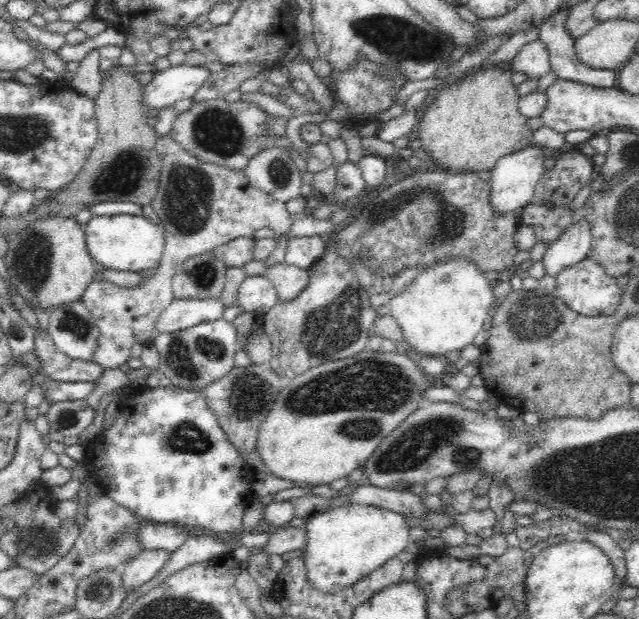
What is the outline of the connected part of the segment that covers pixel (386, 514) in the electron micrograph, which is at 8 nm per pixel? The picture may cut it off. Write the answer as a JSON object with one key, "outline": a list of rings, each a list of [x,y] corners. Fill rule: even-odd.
{"outline":[[[360,504],[329,507],[304,523],[304,574],[312,588],[325,595],[338,595],[398,555],[410,542],[408,531],[410,525],[395,511]]]}

